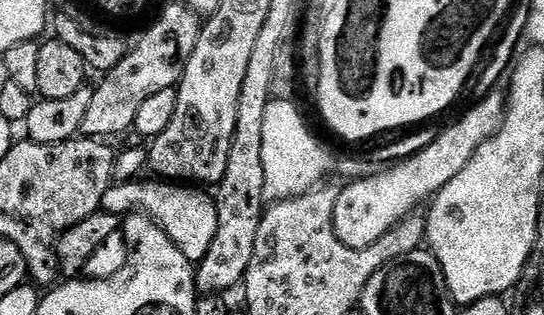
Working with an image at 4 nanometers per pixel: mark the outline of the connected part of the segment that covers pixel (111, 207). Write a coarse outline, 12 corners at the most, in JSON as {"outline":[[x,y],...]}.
{"outline":[[112,184],[101,209],[140,211],[197,264],[219,229],[217,201],[195,185]]}

